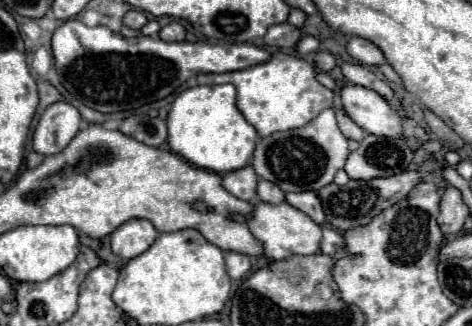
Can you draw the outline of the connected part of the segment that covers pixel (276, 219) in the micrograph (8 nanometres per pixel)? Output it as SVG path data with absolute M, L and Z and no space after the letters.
M256 201L254 203L254 213L248 217L236 217L236 219L246 219L250 231L258 241L264 243L264 253L272 261L286 259L290 255L318 255L320 253L320 239L322 239L322 225L312 223L304 211L296 211L296 207L288 203L280 205L270 205Z

